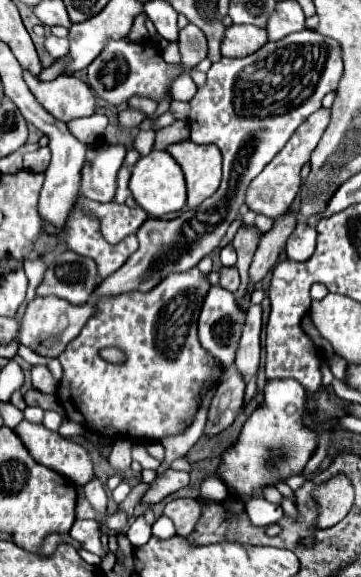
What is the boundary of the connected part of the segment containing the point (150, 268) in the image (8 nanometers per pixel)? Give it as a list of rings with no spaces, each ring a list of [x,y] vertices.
[[[301,30],[289,34],[279,42],[267,42],[257,52],[245,58],[221,58],[215,62],[207,72],[207,82],[203,88],[197,90],[191,104],[189,126],[191,126],[191,140],[195,144],[215,144],[223,154],[223,180],[211,198],[207,198],[201,206],[179,214],[177,218],[147,218],[143,226],[137,230],[139,248],[137,252],[111,276],[107,276],[95,290],[95,296],[115,296],[121,292],[131,290],[151,290],[157,286],[167,274],[171,272],[185,272],[199,264],[199,260],[211,254],[223,240],[231,222],[239,216],[239,208],[245,204],[245,192],[251,180],[273,160],[273,156],[285,146],[297,126],[307,120],[313,112],[321,108],[325,94],[333,92],[343,76],[343,50],[339,50],[339,42],[333,38],[323,38],[317,30]]]

